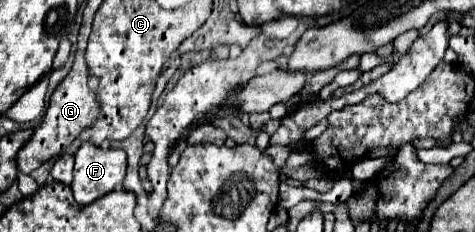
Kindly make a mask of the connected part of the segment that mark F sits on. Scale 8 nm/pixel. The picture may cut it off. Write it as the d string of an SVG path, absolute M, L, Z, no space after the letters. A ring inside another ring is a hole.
M81 145L79 151L75 153L75 169L73 169L73 183L71 183L75 201L79 205L89 205L95 199L115 191L125 179L125 167L127 167L125 151L121 149L103 151L101 147L95 147L95 145Z

